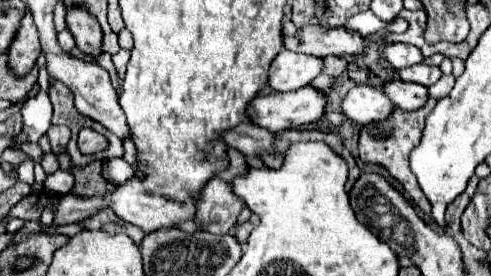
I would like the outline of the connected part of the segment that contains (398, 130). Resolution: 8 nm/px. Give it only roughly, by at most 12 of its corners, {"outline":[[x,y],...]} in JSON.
{"outline":[[436,98],[412,112],[394,108],[360,130],[358,154],[398,180],[410,202],[430,202],[410,172]]}

